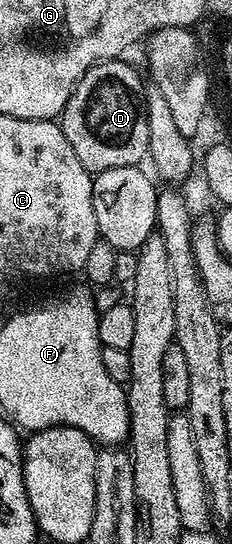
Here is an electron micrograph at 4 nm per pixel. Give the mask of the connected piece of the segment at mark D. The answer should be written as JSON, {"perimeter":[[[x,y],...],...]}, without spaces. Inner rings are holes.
{"perimeter":[[[123,59],[102,60],[74,86],[63,112],[58,117],[66,142],[74,146],[78,162],[95,174],[118,166],[136,166],[148,155],[146,126],[146,84]]]}

